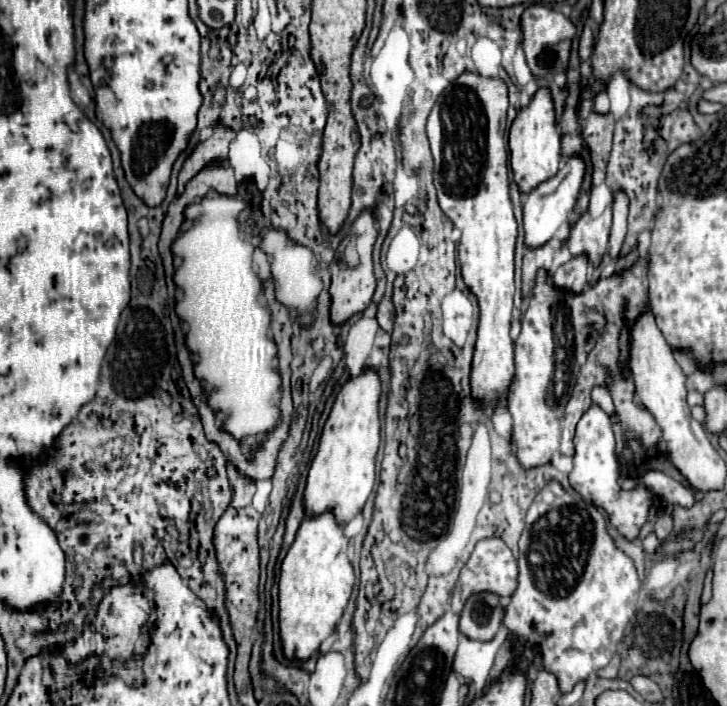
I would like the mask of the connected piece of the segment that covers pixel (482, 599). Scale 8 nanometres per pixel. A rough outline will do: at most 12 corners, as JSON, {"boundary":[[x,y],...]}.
{"boundary":[[475,593],[461,611],[459,631],[491,641],[505,609],[495,593]]}

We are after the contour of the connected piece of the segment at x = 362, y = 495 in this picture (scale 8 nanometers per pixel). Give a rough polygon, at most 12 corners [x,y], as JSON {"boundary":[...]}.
{"boundary":[[381,383],[341,387],[309,467],[307,517],[341,525],[375,485]]}

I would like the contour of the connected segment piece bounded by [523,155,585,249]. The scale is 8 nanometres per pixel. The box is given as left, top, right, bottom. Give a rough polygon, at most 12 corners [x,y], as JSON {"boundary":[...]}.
{"boundary":[[579,155],[523,205],[525,247],[537,249],[567,223],[585,175]]}

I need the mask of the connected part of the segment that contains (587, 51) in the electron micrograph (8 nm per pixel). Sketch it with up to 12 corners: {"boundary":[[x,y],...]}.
{"boundary":[[585,25],[579,37],[579,57],[587,61],[593,53],[595,35]]}

